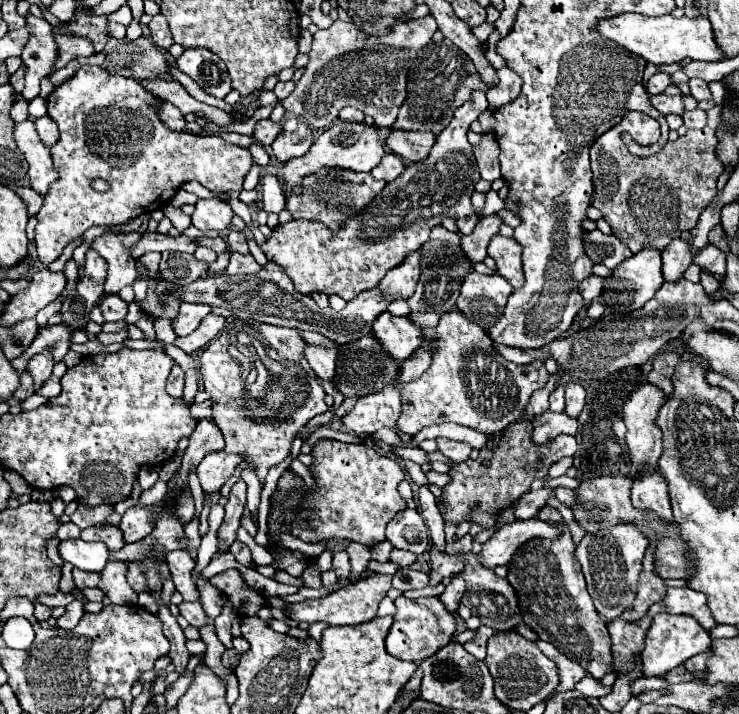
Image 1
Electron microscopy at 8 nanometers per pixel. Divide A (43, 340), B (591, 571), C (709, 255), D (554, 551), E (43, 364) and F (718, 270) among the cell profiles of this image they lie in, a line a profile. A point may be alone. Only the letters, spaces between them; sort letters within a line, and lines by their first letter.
A
B
C F
D
E

